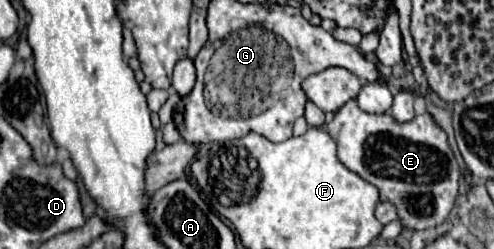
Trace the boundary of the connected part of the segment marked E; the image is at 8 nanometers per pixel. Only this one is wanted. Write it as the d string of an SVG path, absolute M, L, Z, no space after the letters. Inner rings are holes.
M347 101L335 113L333 121L327 123L327 133L337 143L337 157L341 159L341 163L347 169L355 171L357 175L361 175L365 181L373 183L379 189L379 199L391 201L397 207L397 215L407 229L419 231L419 229L441 225L447 219L457 197L461 171L453 157L453 151L449 149L447 135L433 123L433 119L427 113L417 115L409 123L397 123L389 113L371 115L365 113L357 105L357 101Z

